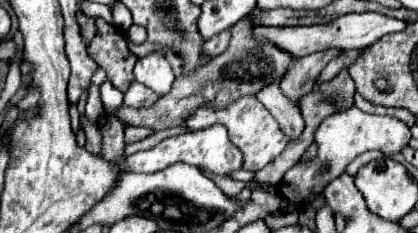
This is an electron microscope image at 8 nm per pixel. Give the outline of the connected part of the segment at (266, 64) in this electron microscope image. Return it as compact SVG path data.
M250 17L240 19L236 25L232 25L232 41L220 57L214 57L214 61L210 61L194 73L176 77L172 93L160 97L152 107L136 109L122 105L114 113L114 117L118 117L126 125L142 125L154 131L180 127L186 125L188 115L192 115L202 105L208 105L210 109L226 109L230 103L244 95L256 95L266 85L280 83L284 73L294 65L296 57L290 57L290 53L282 53L282 49L276 49L276 45L272 45L270 41L256 41L252 37L252 29L256 27L258 25Z

